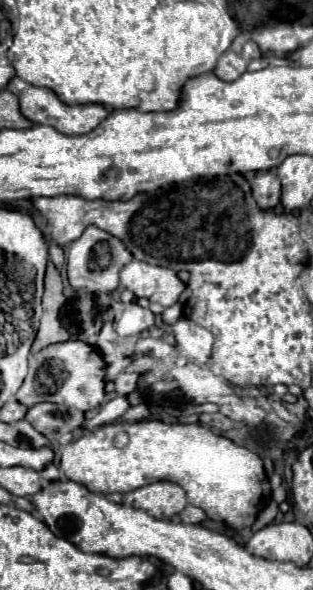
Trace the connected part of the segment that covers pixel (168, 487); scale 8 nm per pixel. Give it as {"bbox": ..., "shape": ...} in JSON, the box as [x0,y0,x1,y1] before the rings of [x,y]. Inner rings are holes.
{"bbox":[122,481,186,519],"shape":[[[156,481],[122,495],[122,501],[140,507],[152,517],[172,519],[186,507],[186,493],[180,485],[170,481]]]}

